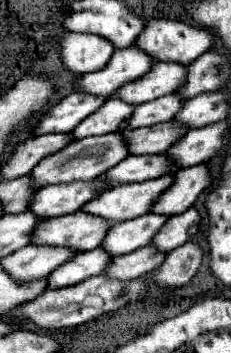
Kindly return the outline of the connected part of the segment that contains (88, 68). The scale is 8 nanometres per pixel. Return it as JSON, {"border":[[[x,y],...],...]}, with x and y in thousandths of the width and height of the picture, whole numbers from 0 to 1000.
{"border":[[[286,96],[251,130],[277,193],[329,210],[433,198],[485,147],[485,130],[468,130],[450,108],[416,108],[416,96]]]}

